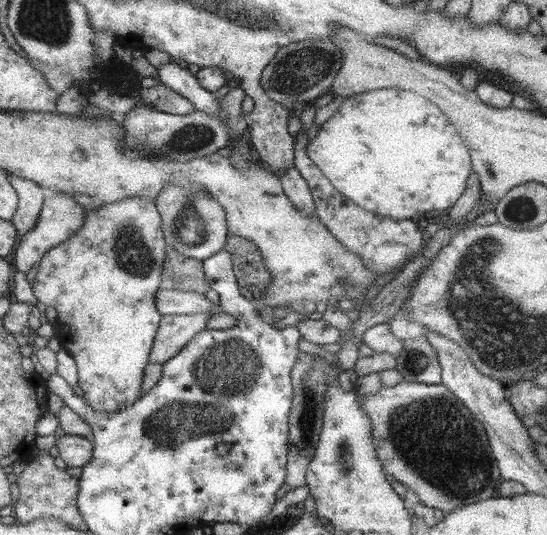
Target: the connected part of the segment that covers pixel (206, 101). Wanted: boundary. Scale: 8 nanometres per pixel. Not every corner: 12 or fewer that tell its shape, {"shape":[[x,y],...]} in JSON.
{"shape":[[175,63],[156,72],[159,82],[183,96],[195,110],[217,114],[215,95]]}

